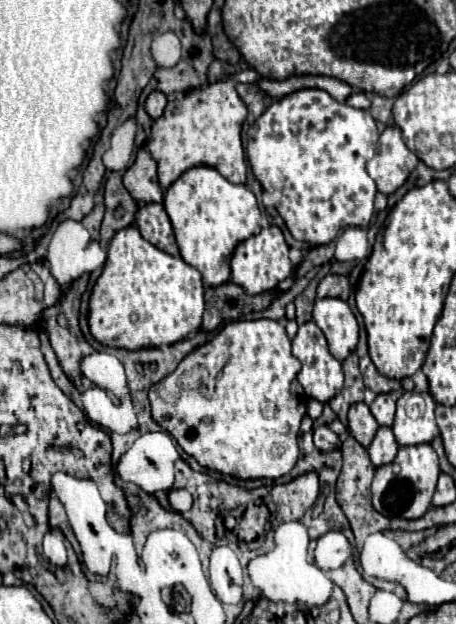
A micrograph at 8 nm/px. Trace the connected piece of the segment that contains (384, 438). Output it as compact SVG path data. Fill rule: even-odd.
M378 428L372 444L368 446L368 454L374 466L384 466L384 464L392 464L396 454L398 454L398 444L394 440L392 428Z

